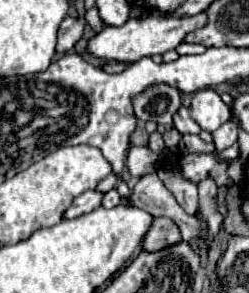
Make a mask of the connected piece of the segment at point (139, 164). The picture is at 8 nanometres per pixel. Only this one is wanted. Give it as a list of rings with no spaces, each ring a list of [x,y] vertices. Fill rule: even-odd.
[[[131,146],[127,152],[127,168],[133,176],[145,176],[147,172],[155,172],[159,158],[147,146]]]

